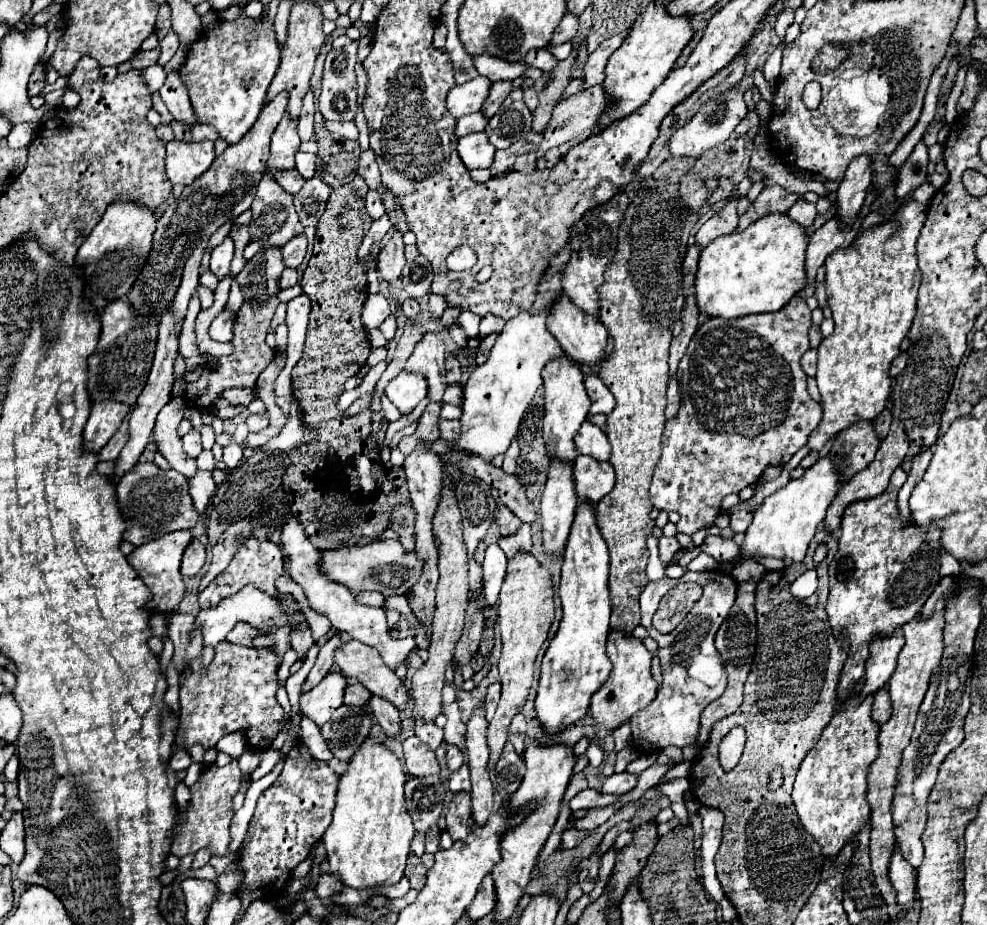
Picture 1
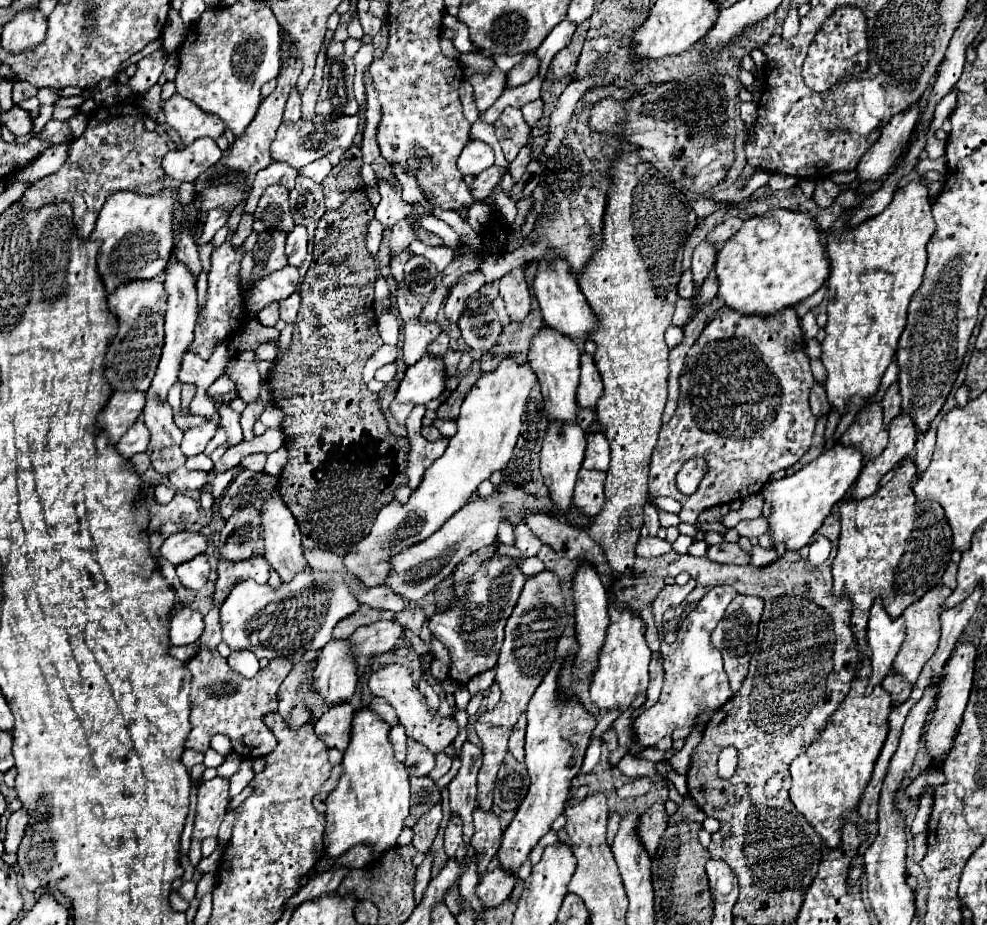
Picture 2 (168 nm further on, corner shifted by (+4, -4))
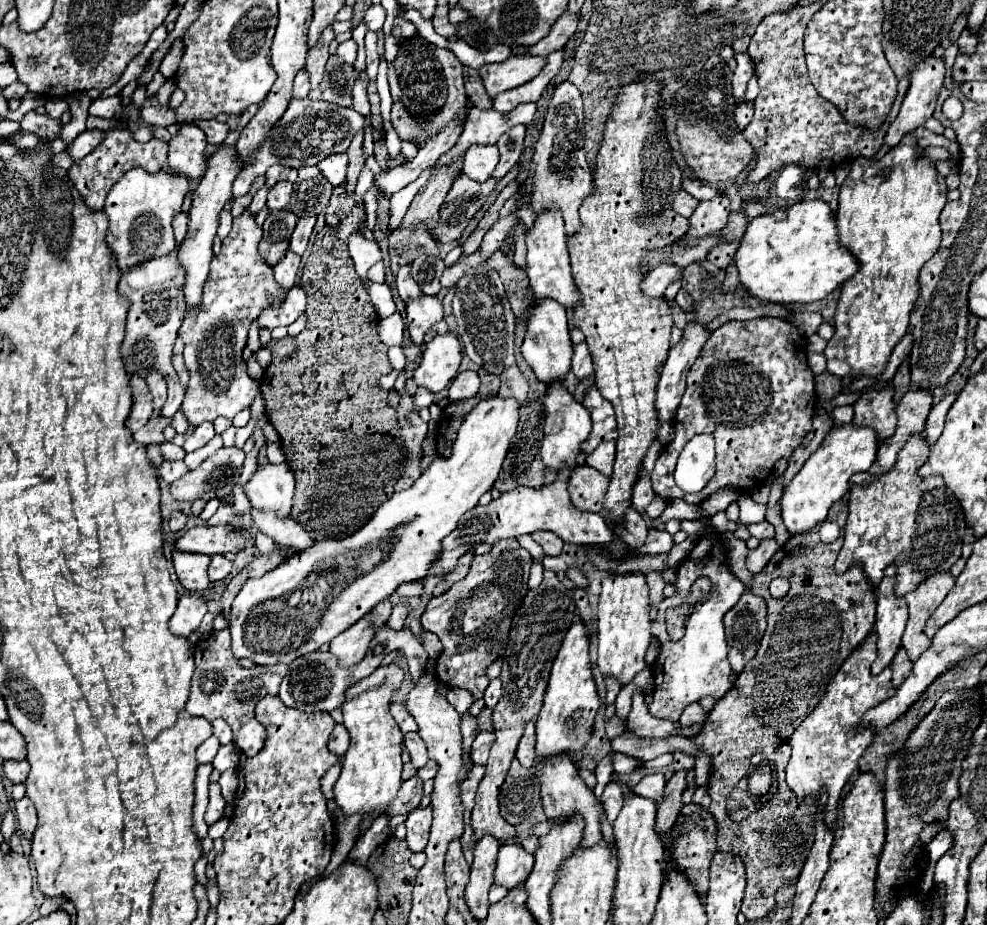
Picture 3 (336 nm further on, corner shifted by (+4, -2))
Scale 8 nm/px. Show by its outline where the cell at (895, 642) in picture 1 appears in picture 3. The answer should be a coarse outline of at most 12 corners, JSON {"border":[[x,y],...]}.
{"border":[[888,567],[876,587],[880,675],[900,649],[908,605],[894,597],[896,567]]}

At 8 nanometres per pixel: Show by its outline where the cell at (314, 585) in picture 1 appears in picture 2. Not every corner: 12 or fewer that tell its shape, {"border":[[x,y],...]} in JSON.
{"border":[[278,489],[260,507],[264,557],[282,581],[308,563]]}

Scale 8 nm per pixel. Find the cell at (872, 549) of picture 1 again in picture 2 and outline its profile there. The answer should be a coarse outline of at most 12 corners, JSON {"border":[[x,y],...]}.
{"border":[[916,463],[840,503],[834,595],[866,653],[876,595],[892,619],[938,585],[954,551]]}

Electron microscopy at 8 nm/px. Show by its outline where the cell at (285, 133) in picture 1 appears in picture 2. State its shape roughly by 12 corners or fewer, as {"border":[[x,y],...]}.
{"border":[[292,89],[284,121],[300,119],[300,93]]}

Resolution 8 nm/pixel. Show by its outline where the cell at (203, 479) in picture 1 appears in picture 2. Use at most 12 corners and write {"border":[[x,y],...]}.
{"border":[[180,467],[168,475],[174,489],[200,489],[206,483],[204,471]]}

